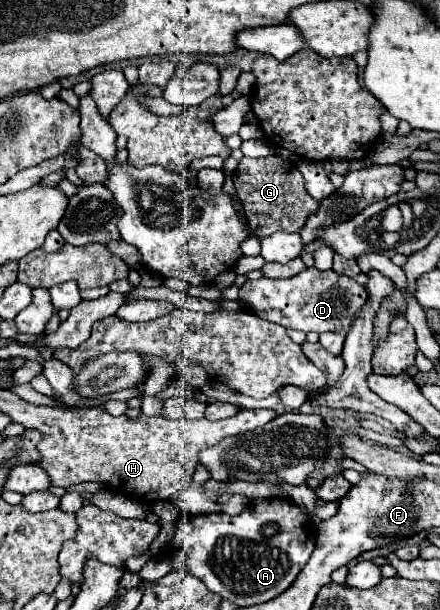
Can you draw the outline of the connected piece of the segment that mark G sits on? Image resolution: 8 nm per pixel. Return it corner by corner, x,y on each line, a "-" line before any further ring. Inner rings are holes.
280,156
242,158
232,178
236,194
244,204
250,230
258,238
270,236
274,232
298,232
306,218
318,208
318,202
306,192
300,170
290,160
282,160

